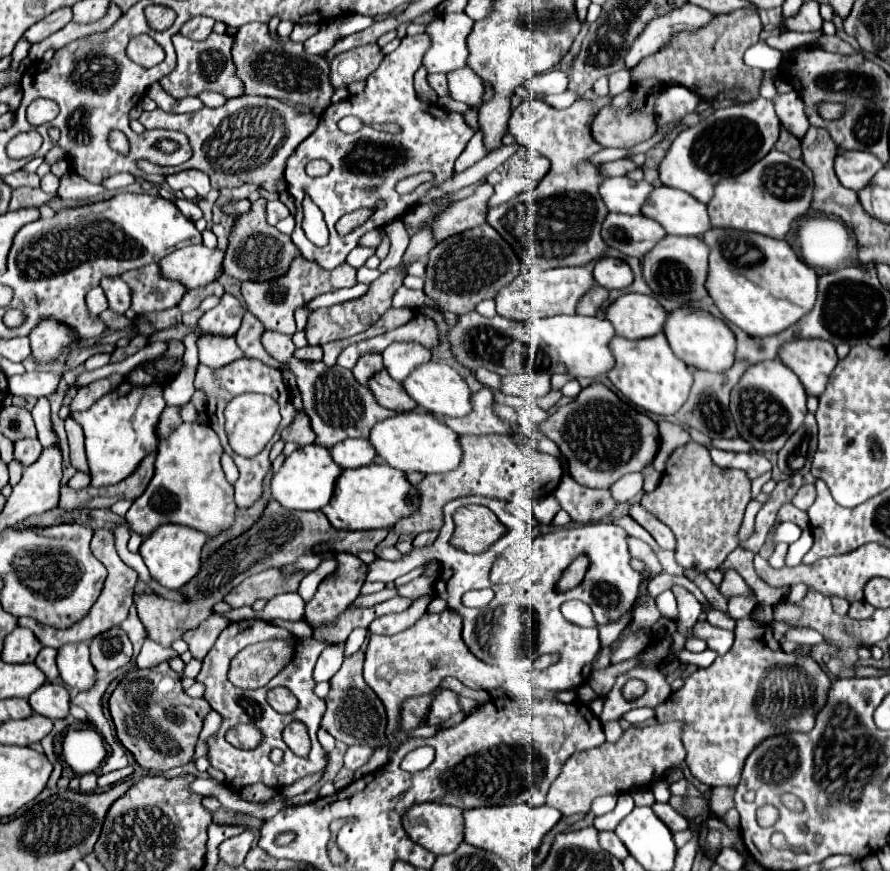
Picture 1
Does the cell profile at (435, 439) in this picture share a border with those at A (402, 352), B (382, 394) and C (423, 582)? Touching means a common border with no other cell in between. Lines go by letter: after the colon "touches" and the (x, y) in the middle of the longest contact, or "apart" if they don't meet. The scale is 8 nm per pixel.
A: apart
B: touches (407, 412)
C: apart

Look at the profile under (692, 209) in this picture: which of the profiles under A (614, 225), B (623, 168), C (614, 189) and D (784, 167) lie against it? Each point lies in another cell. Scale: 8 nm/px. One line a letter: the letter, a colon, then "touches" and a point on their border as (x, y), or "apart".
A: touches (655, 221)
B: apart
C: touches (646, 199)
D: touches (708, 216)

